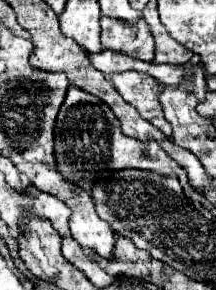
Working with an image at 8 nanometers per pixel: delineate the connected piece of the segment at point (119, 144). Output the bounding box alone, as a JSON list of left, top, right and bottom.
[55,85,175,191]

